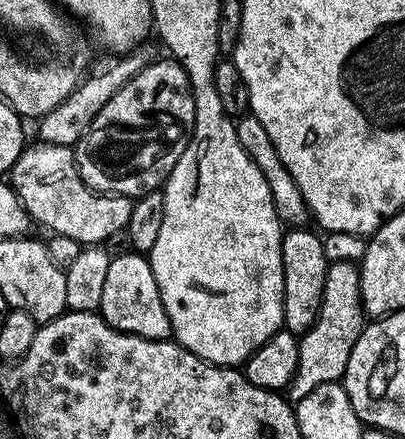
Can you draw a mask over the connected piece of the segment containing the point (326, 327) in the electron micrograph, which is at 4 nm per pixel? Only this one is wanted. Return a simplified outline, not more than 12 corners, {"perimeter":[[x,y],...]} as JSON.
{"perimeter":[[329,262],[286,390],[340,382],[365,325],[359,265]]}

